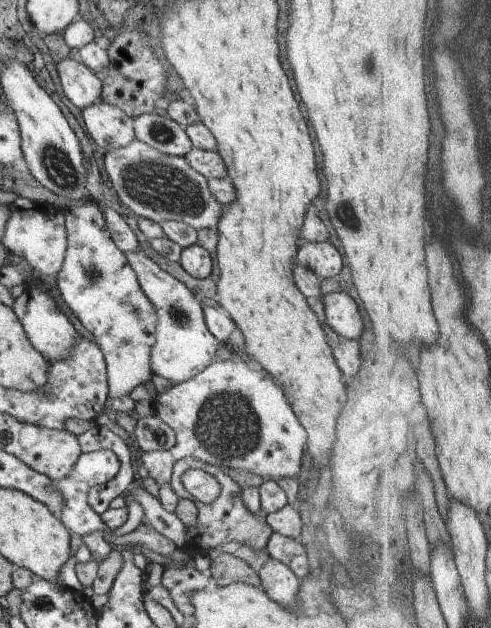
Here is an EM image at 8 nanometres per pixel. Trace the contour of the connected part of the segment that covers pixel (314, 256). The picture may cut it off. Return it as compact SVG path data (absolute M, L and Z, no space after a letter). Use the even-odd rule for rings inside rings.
M330 240L324 242L300 241L297 250L297 264L313 270L318 277L329 279L341 271L343 257Z

